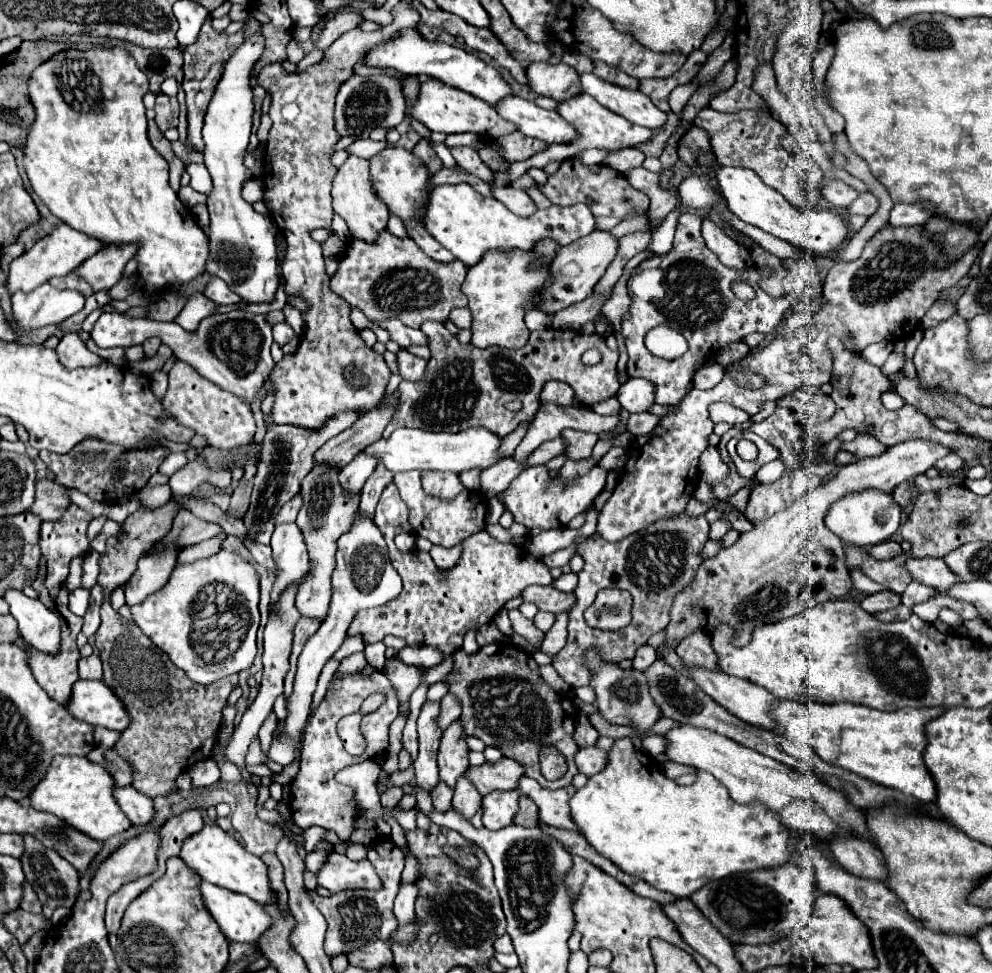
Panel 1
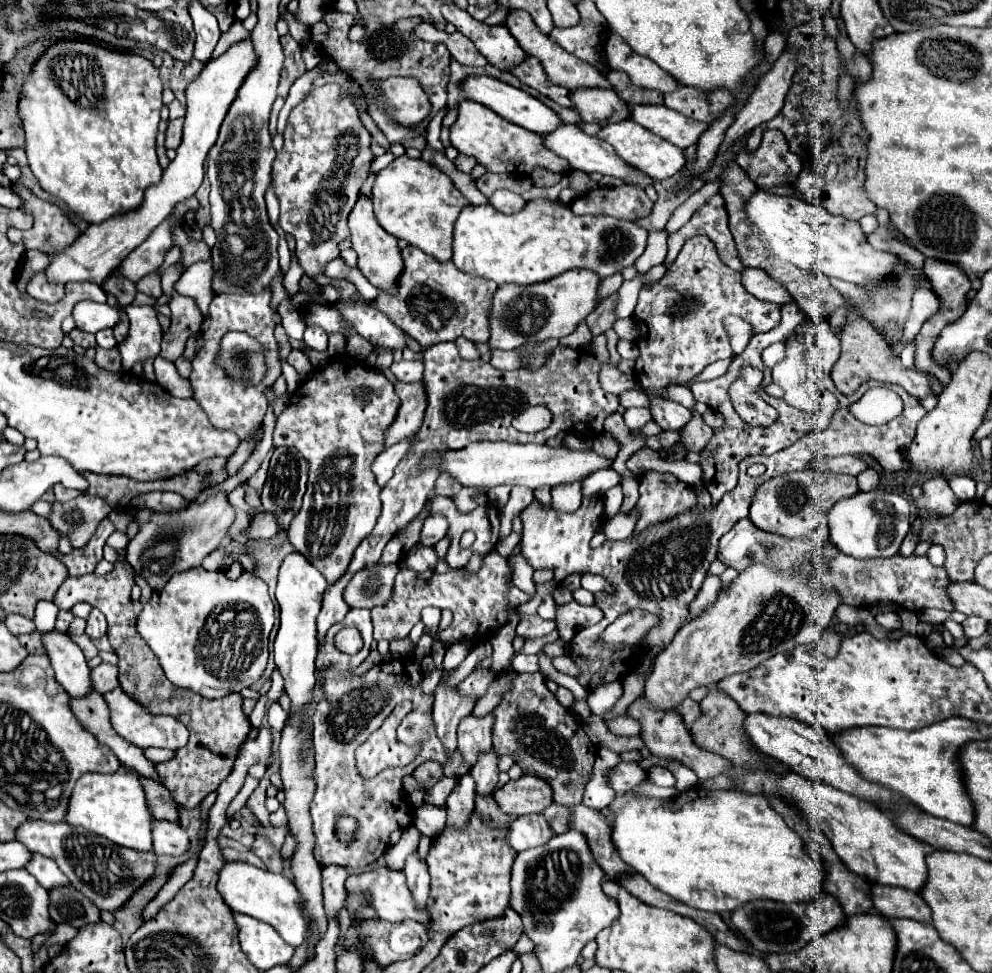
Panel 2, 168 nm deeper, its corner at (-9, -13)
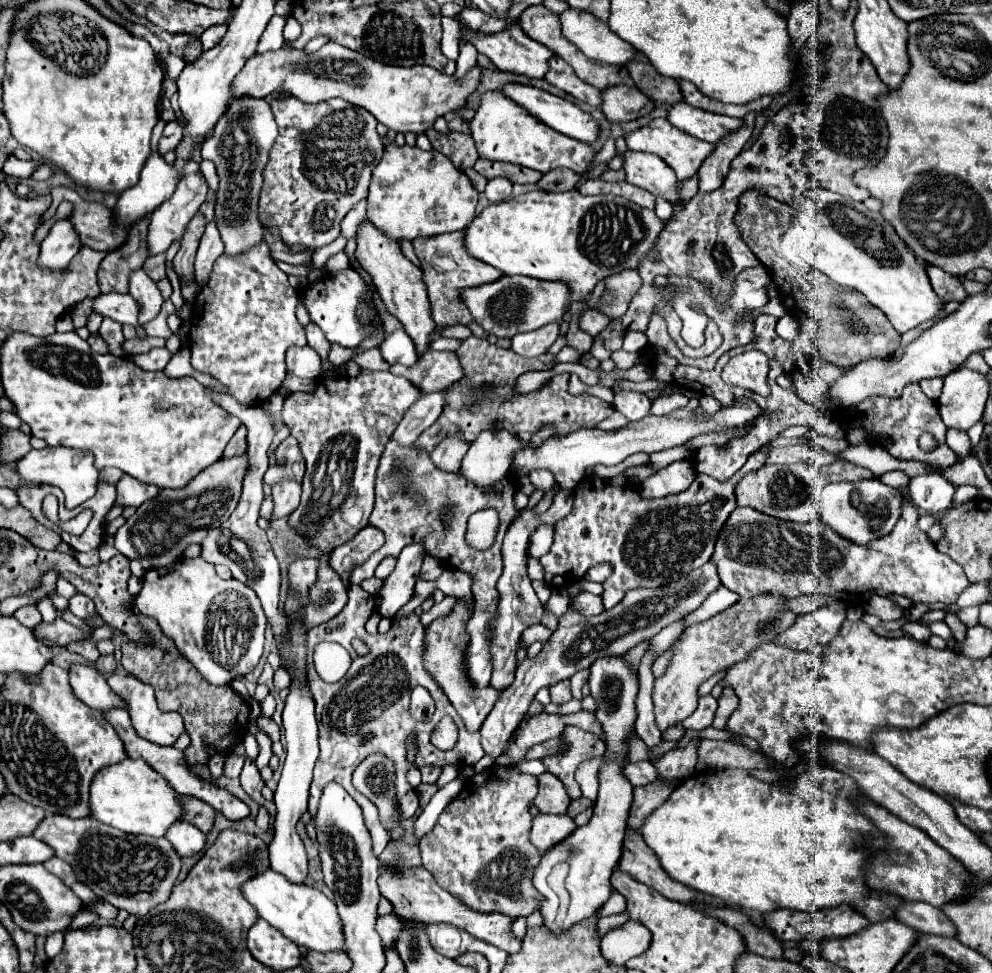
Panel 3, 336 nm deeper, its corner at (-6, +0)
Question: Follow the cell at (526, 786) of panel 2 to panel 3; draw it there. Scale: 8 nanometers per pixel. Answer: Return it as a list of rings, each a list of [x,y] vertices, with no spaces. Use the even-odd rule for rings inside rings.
[[[543,772],[537,776],[539,782],[539,792],[537,798],[533,800],[533,806],[539,812],[549,812],[549,814],[565,814],[565,808],[569,806],[569,796],[561,784],[551,772]]]

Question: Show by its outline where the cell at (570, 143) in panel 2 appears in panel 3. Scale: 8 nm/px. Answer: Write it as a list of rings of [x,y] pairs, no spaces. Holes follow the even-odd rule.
[[[625,150],[621,158],[625,180],[629,184],[641,186],[651,194],[665,198],[667,202],[677,200],[677,178],[673,176],[673,170],[659,156]]]

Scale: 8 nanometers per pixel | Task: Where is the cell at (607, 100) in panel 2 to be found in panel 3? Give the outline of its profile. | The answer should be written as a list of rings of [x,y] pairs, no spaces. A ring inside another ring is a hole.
[[[607,86],[601,90],[601,112],[609,122],[629,122],[647,116],[655,104],[641,94],[637,88],[629,86]]]

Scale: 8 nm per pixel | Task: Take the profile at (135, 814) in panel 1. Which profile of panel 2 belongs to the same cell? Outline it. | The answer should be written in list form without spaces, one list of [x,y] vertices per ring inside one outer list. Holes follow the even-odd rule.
[[[154,821],[154,853],[156,855],[170,855],[178,857],[184,855],[190,847],[190,839],[180,825],[170,821]]]

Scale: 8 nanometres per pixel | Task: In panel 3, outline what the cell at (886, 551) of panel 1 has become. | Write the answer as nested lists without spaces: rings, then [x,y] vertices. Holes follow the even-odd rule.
[[[937,474],[911,478],[911,482],[907,486],[909,502],[915,508],[919,508],[927,514],[933,514],[933,516],[941,514],[953,506],[953,494],[955,494],[955,486]]]

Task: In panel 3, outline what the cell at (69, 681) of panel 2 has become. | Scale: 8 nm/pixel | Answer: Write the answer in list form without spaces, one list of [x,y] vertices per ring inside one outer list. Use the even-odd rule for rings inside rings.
[[[71,664],[69,682],[71,682],[75,696],[81,698],[93,710],[125,706],[123,700],[119,700],[119,696],[115,696],[115,692],[109,688],[105,676],[87,664]]]

